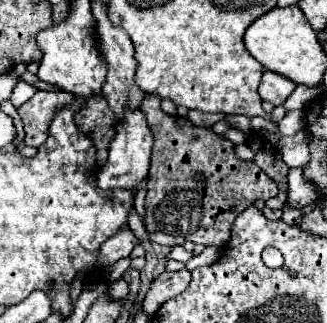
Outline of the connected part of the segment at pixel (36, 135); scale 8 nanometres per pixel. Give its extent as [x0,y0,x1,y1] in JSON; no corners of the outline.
[18,91,74,147]

